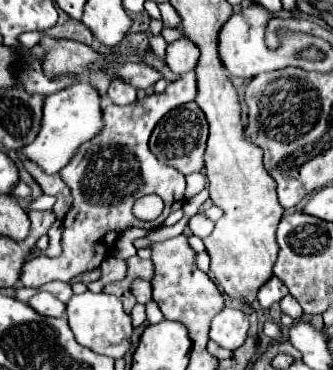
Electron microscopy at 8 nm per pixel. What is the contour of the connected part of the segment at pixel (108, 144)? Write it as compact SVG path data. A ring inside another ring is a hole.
M188 72L176 82L170 82L162 94L152 94L130 106L114 106L108 100L102 102L102 124L104 128L88 142L84 142L72 160L60 170L60 178L70 186L74 202L68 210L62 228L62 254L56 258L36 256L26 260L20 276L20 284L40 288L52 280L68 282L74 276L94 270L108 258L116 238L130 228L156 228L172 210L174 202L184 202L184 176L166 164L160 164L148 148L148 138L158 120L196 96L196 76ZM146 194L158 194L164 200L162 218L144 222L132 214L132 206Z

